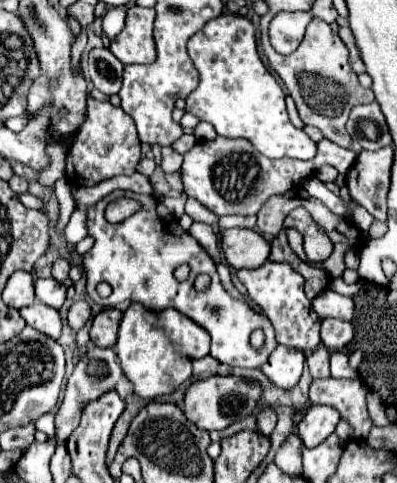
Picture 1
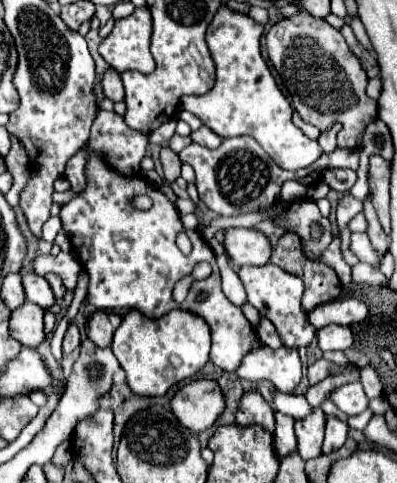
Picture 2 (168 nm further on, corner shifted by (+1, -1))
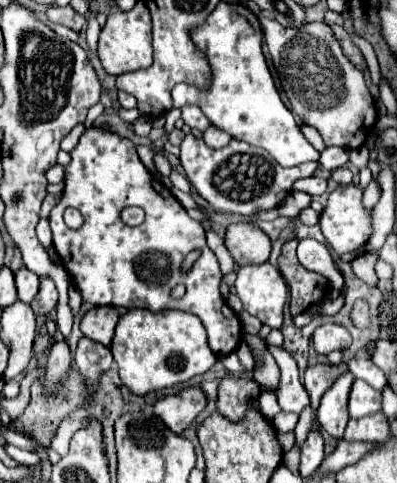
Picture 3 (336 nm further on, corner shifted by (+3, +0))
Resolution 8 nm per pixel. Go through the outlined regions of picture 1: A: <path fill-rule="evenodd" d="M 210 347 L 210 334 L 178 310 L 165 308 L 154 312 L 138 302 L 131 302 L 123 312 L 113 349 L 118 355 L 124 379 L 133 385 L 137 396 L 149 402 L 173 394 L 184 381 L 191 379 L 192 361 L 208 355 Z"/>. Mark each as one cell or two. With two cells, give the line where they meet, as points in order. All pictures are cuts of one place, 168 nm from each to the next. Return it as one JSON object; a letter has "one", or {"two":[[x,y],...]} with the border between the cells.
{"A":"one"}

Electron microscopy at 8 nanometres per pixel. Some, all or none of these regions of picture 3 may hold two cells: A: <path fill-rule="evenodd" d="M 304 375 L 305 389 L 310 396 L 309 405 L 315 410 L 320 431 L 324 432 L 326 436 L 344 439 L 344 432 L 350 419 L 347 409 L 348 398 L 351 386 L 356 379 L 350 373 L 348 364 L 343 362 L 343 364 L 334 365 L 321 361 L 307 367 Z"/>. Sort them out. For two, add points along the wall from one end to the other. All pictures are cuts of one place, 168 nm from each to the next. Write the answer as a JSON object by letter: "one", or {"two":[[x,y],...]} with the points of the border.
{"A":{"two":[[349,373],[342,373],[322,394],[316,413]]}}

